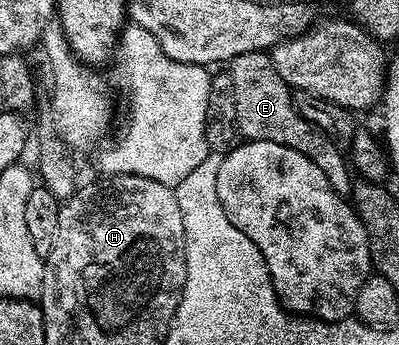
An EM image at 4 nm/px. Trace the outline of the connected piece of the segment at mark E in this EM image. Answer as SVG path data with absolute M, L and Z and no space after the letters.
M263 51L237 55L229 62L229 72L233 79L233 99L237 107L240 134L248 141L272 141L285 147L293 147L293 151L301 151L306 157L313 159L313 163L317 163L321 171L325 171L325 179L329 179L333 191L341 195L350 194L353 176L351 177L352 170L344 150L330 137L326 137L317 126L302 117L293 97L291 101L292 90L271 66L270 56Z

